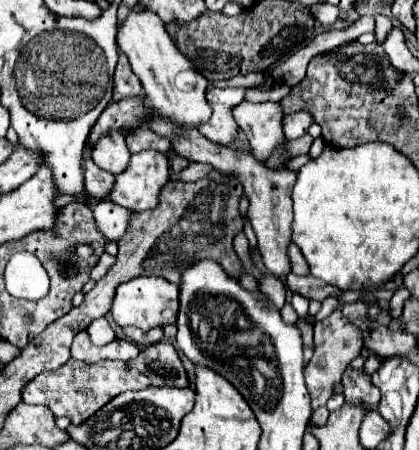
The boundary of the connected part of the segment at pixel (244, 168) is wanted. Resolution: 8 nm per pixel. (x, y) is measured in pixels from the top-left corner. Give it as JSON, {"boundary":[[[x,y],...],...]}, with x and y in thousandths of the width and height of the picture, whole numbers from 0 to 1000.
{"boundary":[[[358,242],[344,278],[368,291],[382,304],[406,309],[411,331],[434,344],[439,353],[449,353],[453,362],[496,362],[535,384],[554,384],[573,398],[573,407],[582,411],[582,429],[597,442],[597,460],[592,460],[592,487],[601,496],[601,509],[616,527],[616,562],[625,567],[625,584],[630,593],[659,611],[659,616],[683,616],[692,607],[692,576],[683,562],[683,549],[692,540],[692,522],[697,522],[697,416],[706,402],[706,384],[687,380],[687,376],[635,376],[597,336],[568,336],[568,331],[549,331],[549,327],[530,327],[516,322],[506,313],[496,313],[487,300],[477,300],[468,287],[434,287],[420,273],[411,273],[401,260],[387,260],[372,242]]]}

